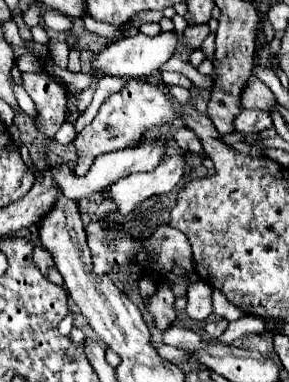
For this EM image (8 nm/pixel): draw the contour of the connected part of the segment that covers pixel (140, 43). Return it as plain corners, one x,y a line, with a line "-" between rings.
137,33
135,37
127,37
127,39
107,45
103,51
99,51
91,59
91,71
97,79
93,79
93,85
85,92
83,91
83,96
77,97
79,112
82,114
91,103
99,77
143,77
143,75
149,75
149,73
161,69
161,65
175,53
175,47
177,47
175,33
161,33
157,37
147,37
143,33

